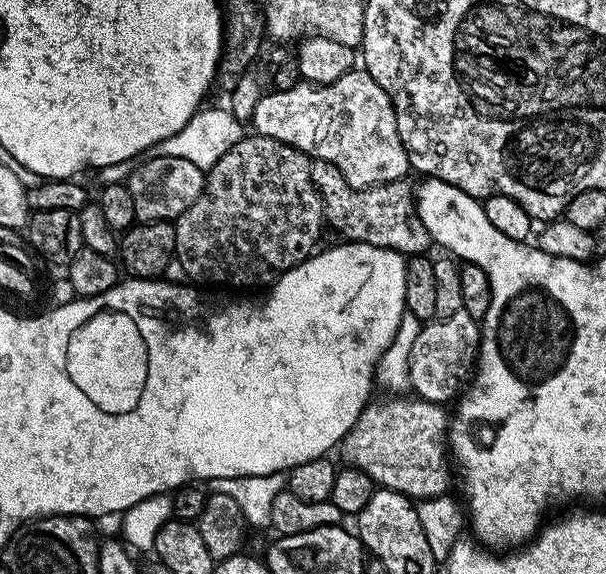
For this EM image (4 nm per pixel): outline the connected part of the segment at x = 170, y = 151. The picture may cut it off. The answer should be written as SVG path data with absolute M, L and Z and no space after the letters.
M246 73L240 76L234 88L230 90L229 97L231 97L233 114L219 107L200 108L181 131L177 131L177 134L170 136L169 139L162 140L161 143L147 149L146 158L183 158L204 171L211 169L230 147L235 146L243 139L245 130L243 130L239 120L245 123L251 119L252 113L256 110L256 105L263 94L262 87L259 87L258 81L252 75Z

